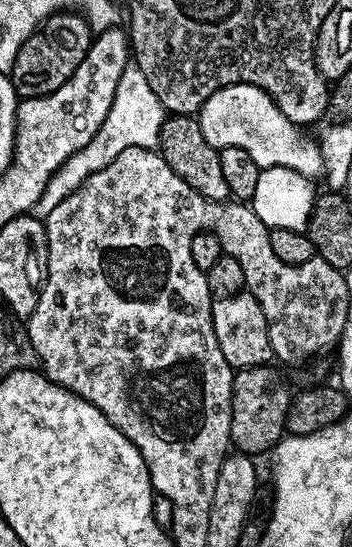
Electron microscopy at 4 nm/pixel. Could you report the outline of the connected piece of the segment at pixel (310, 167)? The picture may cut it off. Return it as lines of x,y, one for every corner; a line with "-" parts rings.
237,83
231,87
219,87
216,93
212,93
206,98
206,103
197,112
196,118
204,137
208,137
212,146
219,149
223,147
244,149
244,153
248,153
248,157
252,157
252,161
256,161
256,165
260,169
287,167
307,177
323,174
321,146
317,142
305,143
298,136
299,128
291,123
288,117
284,117
284,113
280,113
280,109
266,92
259,87
254,87
251,83

